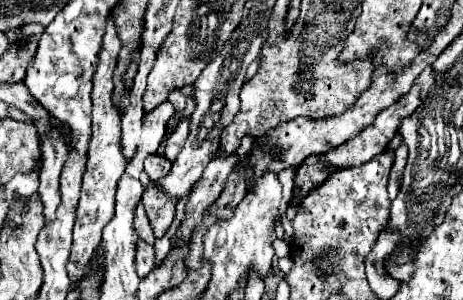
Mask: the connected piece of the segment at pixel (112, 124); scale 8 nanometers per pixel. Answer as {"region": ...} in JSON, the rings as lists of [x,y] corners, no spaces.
{"region":[[[113,16],[107,18],[107,32],[99,50],[99,62],[93,78],[93,134],[89,142],[89,152],[87,152],[87,170],[83,174],[83,186],[81,186],[81,198],[77,204],[77,222],[73,228],[73,248],[71,248],[71,258],[67,264],[71,284],[81,278],[87,270],[89,258],[93,256],[95,248],[101,242],[101,230],[113,218],[113,206],[115,206],[115,190],[121,174],[125,172],[125,156],[121,154],[121,114],[111,102],[113,94],[113,72],[117,66],[117,58],[121,52],[121,40],[117,38],[117,26],[113,22]]]}

